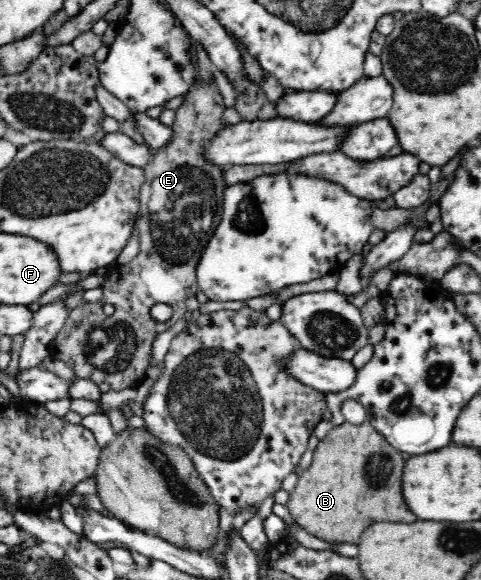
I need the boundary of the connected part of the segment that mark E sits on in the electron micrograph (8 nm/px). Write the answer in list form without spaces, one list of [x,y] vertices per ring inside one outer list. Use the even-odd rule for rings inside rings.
[[[198,74],[184,96],[185,100],[175,110],[172,140],[163,149],[155,150],[153,158],[144,167],[146,180],[140,188],[140,211],[136,219],[139,252],[129,262],[129,280],[133,282],[119,280],[119,286],[113,284],[110,290],[107,286],[101,286],[102,298],[96,303],[83,301],[78,308],[69,311],[64,327],[49,346],[53,359],[65,362],[77,377],[95,382],[102,393],[132,388],[146,376],[153,340],[183,318],[187,311],[185,300],[197,294],[197,262],[222,217],[223,192],[227,187],[224,171],[227,167],[210,164],[203,152],[214,137],[228,126],[223,122],[223,112],[227,106],[213,78],[211,82],[203,83]],[[159,302],[173,308],[171,317],[165,322],[156,321],[149,313]],[[104,304],[113,304],[115,311],[111,316],[101,318]],[[117,322],[126,322],[132,326],[136,349],[125,370],[108,374],[89,362],[85,346],[89,344],[89,334],[95,328],[101,326],[102,330],[107,330]]]

